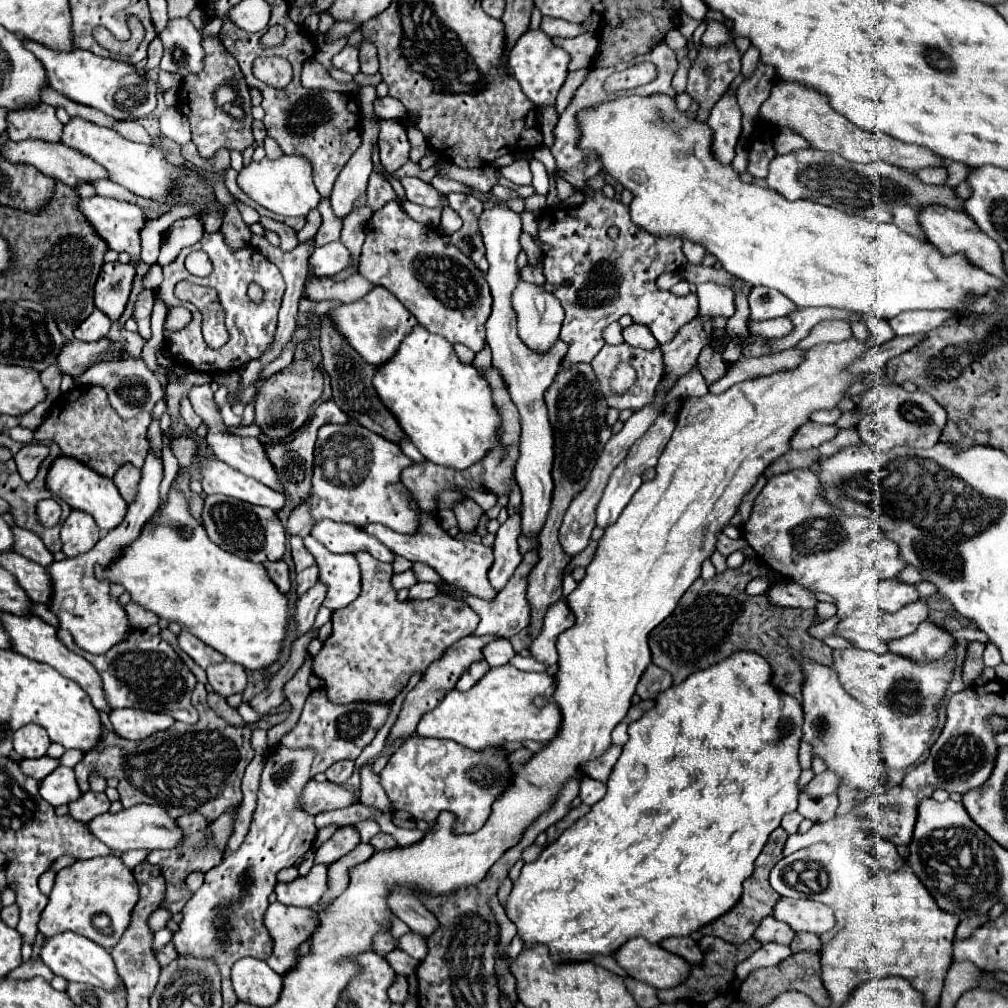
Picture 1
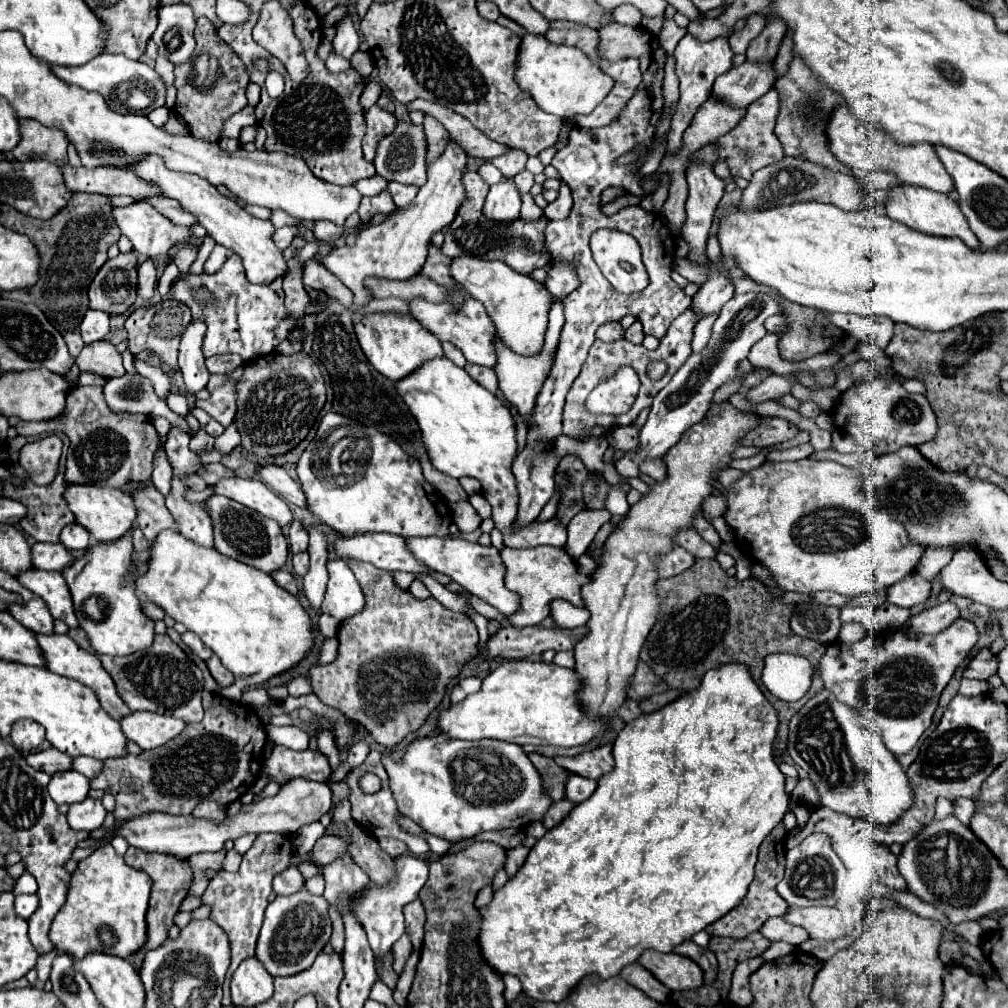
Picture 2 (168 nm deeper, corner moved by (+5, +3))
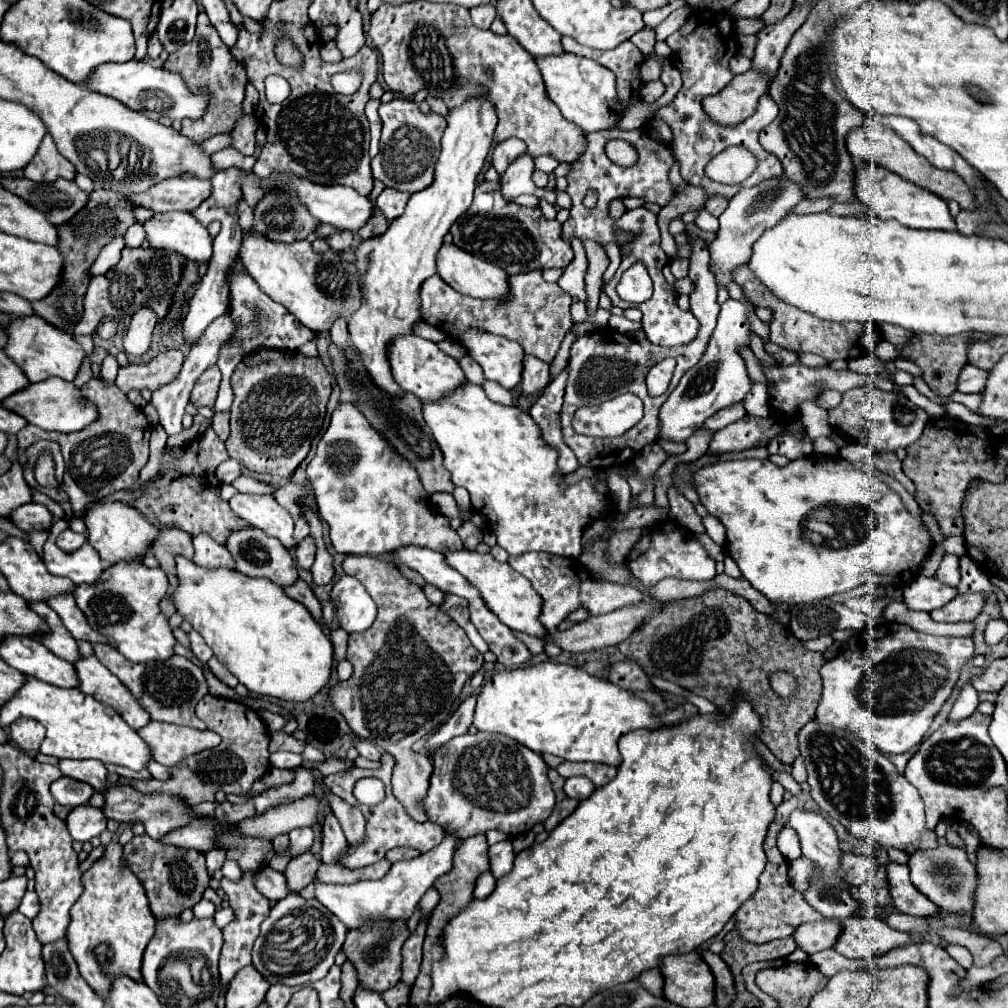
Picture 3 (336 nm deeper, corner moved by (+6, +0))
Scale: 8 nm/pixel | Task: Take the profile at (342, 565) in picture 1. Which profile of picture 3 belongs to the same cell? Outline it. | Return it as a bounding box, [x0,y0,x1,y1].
[331,575,377,633]

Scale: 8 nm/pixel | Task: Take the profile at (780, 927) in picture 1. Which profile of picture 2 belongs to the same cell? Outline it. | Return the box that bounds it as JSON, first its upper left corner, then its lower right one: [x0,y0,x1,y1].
[760,918,810,946]

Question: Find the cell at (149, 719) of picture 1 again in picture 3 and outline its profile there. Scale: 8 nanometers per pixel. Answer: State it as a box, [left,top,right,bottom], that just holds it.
[137,721,221,767]

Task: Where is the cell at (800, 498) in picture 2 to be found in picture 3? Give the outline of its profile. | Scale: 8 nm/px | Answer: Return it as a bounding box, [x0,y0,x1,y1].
[695,455,933,603]

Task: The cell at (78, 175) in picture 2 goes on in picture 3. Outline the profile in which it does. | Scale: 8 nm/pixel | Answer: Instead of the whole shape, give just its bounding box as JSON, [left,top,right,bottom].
[127,177,211,211]

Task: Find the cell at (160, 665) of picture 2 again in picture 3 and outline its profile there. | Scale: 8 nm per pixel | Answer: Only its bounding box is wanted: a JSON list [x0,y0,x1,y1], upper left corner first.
[93,643,209,729]

